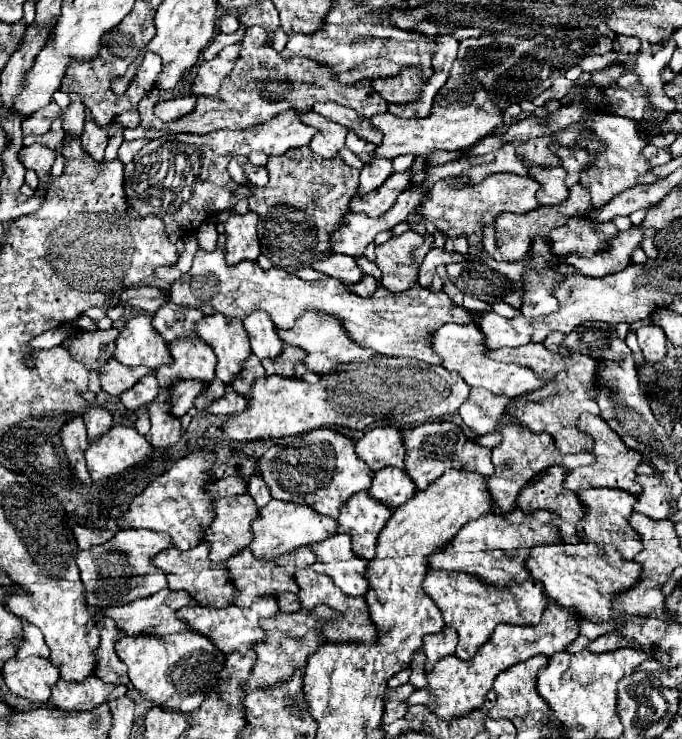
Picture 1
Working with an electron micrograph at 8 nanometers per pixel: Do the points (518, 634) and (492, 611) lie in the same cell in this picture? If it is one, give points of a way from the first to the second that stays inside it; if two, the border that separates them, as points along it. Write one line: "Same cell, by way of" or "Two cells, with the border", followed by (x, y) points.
Two cells, with the border (454, 655), (463, 661), (472, 659), (477, 649), (491, 638), (493, 629), (501, 623), (526, 626), (537, 624), (543, 616), (545, 607), (550, 602)

